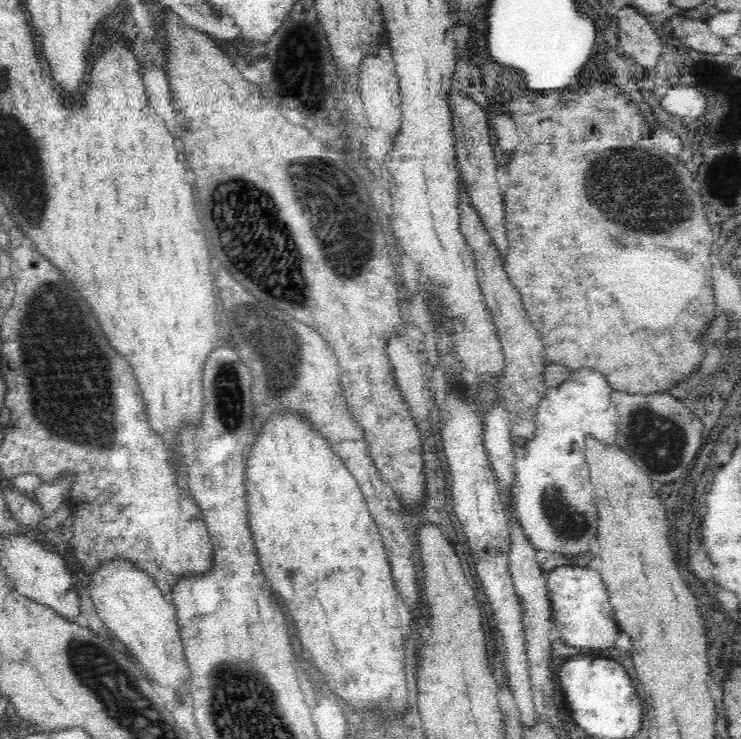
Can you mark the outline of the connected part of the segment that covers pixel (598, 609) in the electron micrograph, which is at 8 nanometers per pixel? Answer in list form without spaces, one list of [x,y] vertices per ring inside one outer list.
[[[558,566],[546,573],[555,637],[570,648],[614,648],[619,635],[600,571],[582,566]]]

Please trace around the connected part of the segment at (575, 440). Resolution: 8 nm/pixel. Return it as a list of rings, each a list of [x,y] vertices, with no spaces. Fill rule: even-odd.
[[[579,368],[570,374],[560,386],[547,389],[548,396],[540,402],[536,410],[536,438],[530,444],[516,447],[516,480],[512,484],[516,512],[520,525],[527,538],[531,540],[535,550],[577,555],[589,550],[593,536],[597,536],[598,515],[595,488],[589,479],[589,466],[586,460],[586,438],[594,437],[606,445],[617,445],[616,436],[620,428],[620,415],[612,401],[613,388],[606,376],[589,368]]]

